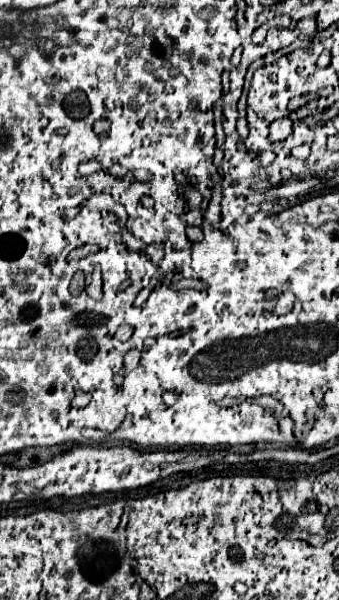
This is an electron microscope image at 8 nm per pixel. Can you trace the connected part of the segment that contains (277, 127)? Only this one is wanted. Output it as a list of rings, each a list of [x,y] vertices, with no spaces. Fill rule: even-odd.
[[[280,118],[275,120],[270,126],[270,136],[273,136],[275,133],[275,138],[277,141],[285,140],[293,130],[293,122],[289,118]]]

